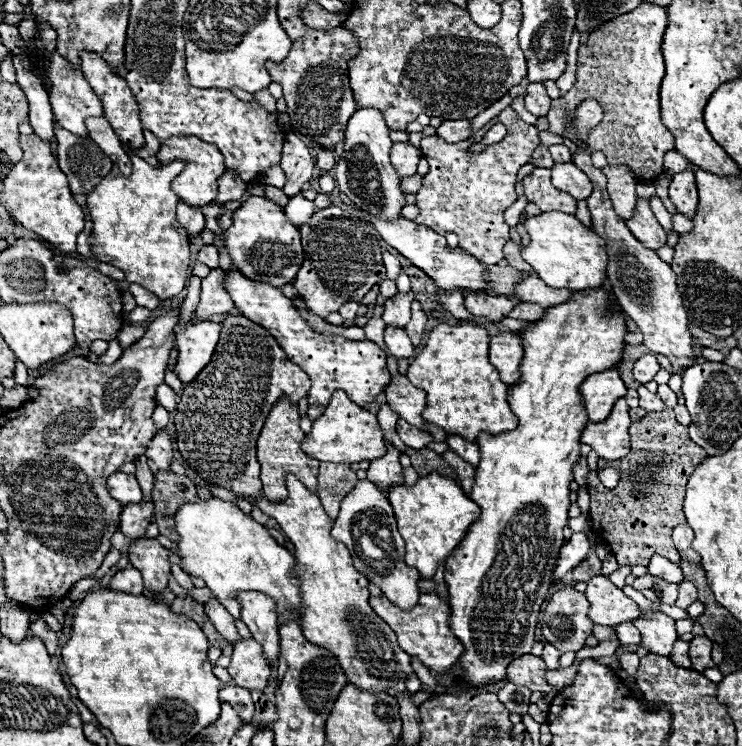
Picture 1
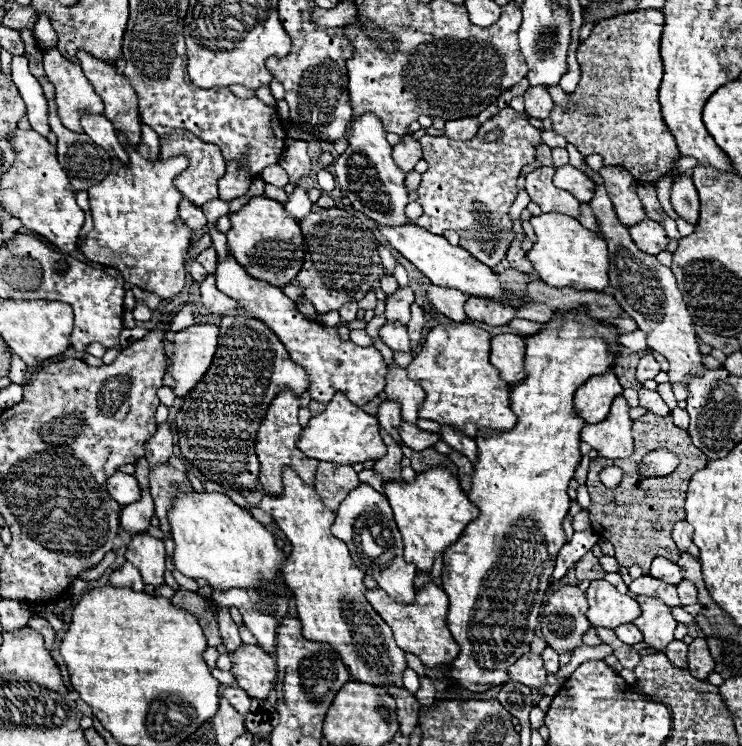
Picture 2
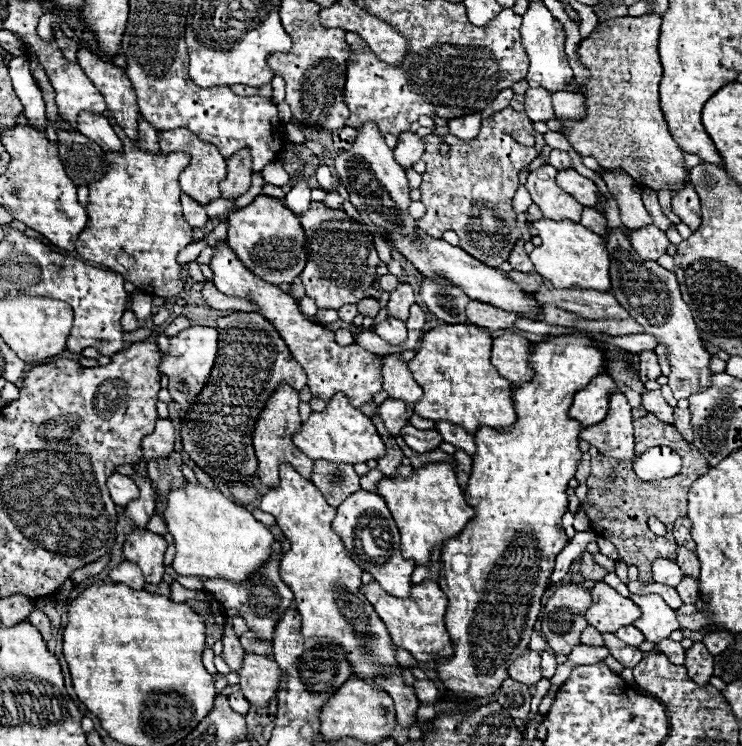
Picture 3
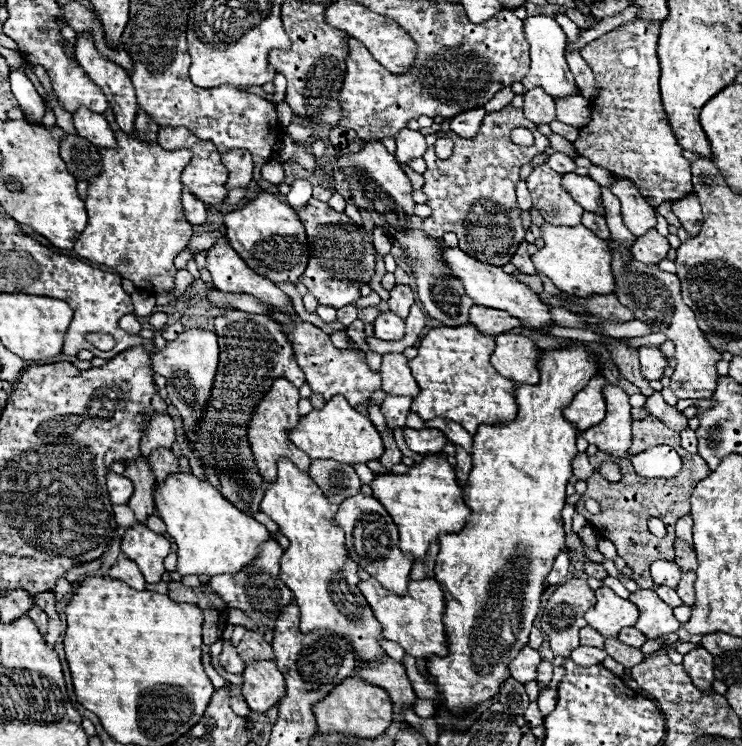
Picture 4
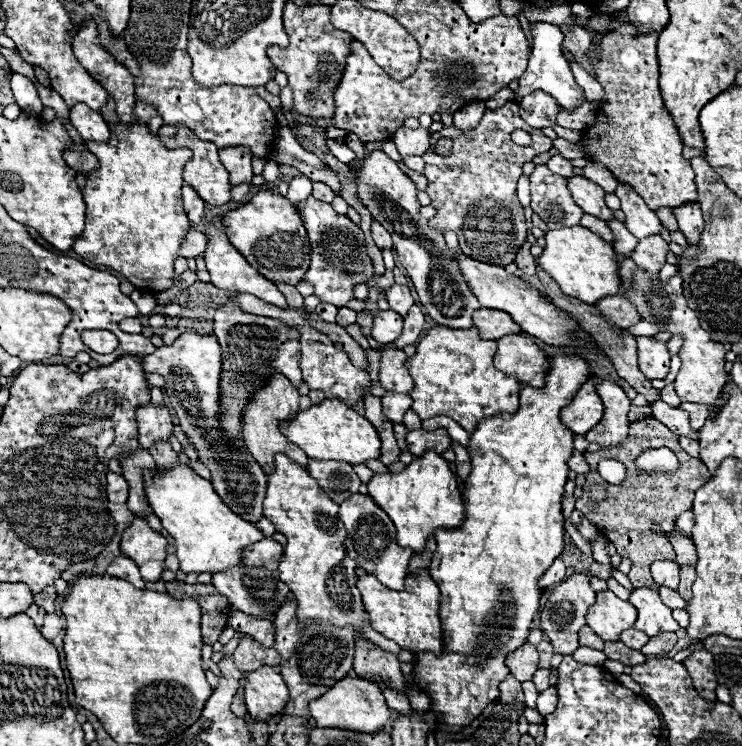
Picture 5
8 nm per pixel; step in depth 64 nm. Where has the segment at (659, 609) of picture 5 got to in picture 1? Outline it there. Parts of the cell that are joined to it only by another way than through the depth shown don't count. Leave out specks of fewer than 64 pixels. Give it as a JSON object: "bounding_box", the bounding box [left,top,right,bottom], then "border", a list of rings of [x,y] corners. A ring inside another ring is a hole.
{"bounding_box":[634,614,678,656],"border":[[[654,614],[652,618],[638,618],[634,626],[642,634],[642,646],[652,654],[668,656],[672,652],[672,644],[678,640],[674,620],[666,614]]]}

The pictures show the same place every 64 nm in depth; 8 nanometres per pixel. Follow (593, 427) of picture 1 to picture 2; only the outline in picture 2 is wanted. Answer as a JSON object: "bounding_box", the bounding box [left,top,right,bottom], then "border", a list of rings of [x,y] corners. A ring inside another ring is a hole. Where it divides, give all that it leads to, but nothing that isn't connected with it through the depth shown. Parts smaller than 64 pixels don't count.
{"bounding_box":[580,396,634,460],"border":[[[622,396],[616,398],[604,422],[586,424],[582,428],[582,434],[580,434],[582,442],[590,444],[604,458],[610,458],[610,460],[628,458],[634,446],[632,434],[630,434],[632,420],[628,418],[628,410],[630,410],[628,402]]]}

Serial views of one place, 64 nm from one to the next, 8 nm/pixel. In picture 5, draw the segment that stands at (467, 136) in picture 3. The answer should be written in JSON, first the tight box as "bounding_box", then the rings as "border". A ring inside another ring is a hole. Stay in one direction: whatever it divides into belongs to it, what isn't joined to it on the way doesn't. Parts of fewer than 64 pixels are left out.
{"bounding_box":[454,102,486,132],"border":[[[472,102],[472,106],[464,106],[464,110],[458,110],[454,114],[454,126],[460,132],[470,132],[480,124],[480,118],[484,114],[486,106],[484,102]]]}

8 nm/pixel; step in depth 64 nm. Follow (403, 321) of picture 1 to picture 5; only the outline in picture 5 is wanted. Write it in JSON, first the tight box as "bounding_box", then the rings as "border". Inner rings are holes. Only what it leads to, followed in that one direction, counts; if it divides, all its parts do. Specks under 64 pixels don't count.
{"bounding_box":[386,284,414,316],"border":[[[394,284],[392,288],[386,290],[386,298],[388,298],[388,304],[394,312],[398,312],[400,316],[406,316],[410,306],[414,304],[414,298],[412,298],[412,292],[408,286],[404,284]]]}

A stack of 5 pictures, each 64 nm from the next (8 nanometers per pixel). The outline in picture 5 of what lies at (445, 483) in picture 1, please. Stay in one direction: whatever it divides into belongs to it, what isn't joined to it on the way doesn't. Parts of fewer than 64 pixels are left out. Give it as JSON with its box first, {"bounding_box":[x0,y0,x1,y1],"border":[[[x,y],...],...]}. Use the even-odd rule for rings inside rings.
{"bounding_box":[368,452,466,554],"border":[[[432,452],[416,458],[406,466],[404,472],[374,474],[368,482],[368,494],[392,518],[398,534],[398,544],[402,548],[412,548],[416,554],[424,550],[428,536],[432,536],[438,528],[458,528],[466,516],[456,476],[448,468],[448,462],[440,454]]]}

